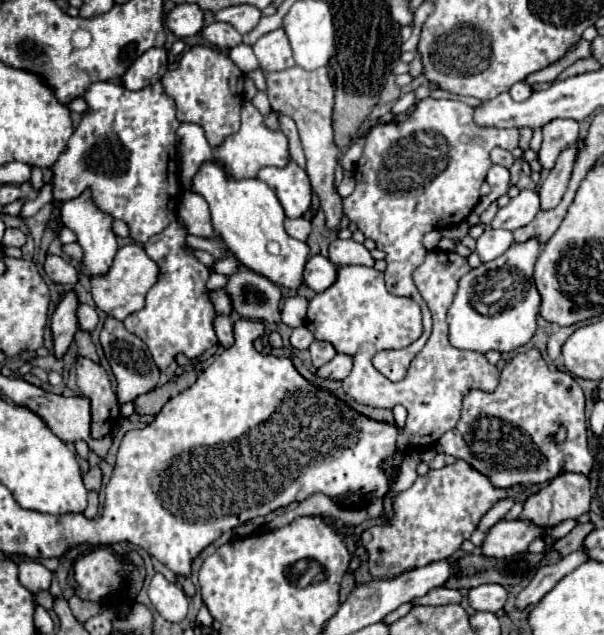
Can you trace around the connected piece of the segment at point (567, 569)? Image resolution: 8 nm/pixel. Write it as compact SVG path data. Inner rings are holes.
M576 550L568 556L564 556L560 562L550 564L550 566L540 566L534 574L534 578L530 580L530 584L522 590L522 594L516 598L516 606L524 608L524 606L532 606L538 604L538 600L542 600L542 596L546 592L550 592L550 588L554 588L566 574L570 574L572 570L576 570L580 564L588 562L588 554L586 550Z

